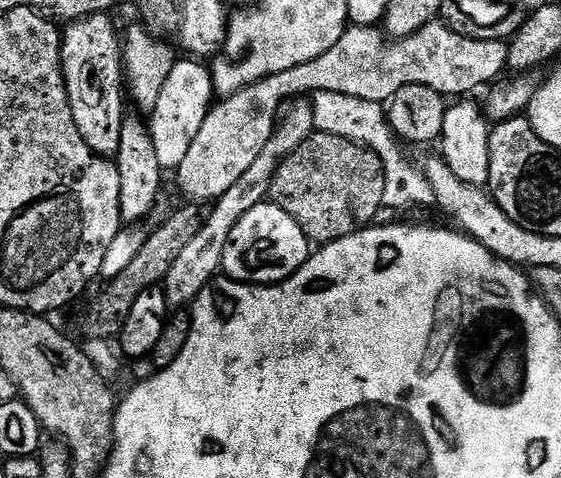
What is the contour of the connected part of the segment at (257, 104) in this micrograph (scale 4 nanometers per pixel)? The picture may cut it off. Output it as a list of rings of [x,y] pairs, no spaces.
[[[435,20],[430,25],[424,25],[415,35],[397,40],[387,39],[386,34],[380,28],[353,25],[346,28],[339,43],[335,43],[335,47],[331,47],[331,51],[319,55],[319,59],[311,59],[311,63],[291,67],[291,71],[279,71],[279,75],[264,77],[262,81],[256,81],[246,89],[239,90],[234,97],[218,100],[203,119],[203,125],[199,128],[195,141],[188,148],[181,165],[175,170],[177,185],[181,188],[182,195],[187,197],[185,199],[193,203],[206,203],[205,201],[213,203],[224,193],[231,191],[231,187],[235,187],[235,183],[239,183],[239,175],[243,175],[243,171],[247,171],[247,167],[251,167],[251,163],[255,163],[255,159],[259,159],[259,151],[263,151],[263,147],[267,147],[283,106],[294,99],[318,93],[338,93],[339,95],[351,95],[355,99],[364,101],[385,103],[408,85],[431,87],[442,95],[450,95],[449,93],[469,95],[472,94],[469,93],[472,89],[477,89],[480,85],[485,84],[488,86],[494,79],[500,78],[502,76],[500,73],[506,72],[508,63],[509,47],[505,41],[467,39],[451,31],[448,25],[440,20]]]

